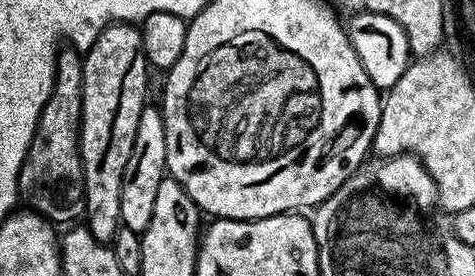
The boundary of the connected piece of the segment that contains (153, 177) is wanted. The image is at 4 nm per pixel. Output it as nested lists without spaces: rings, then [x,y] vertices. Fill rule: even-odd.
[[[144,106],[137,122],[137,138],[133,138],[133,154],[129,166],[125,166],[125,178],[121,182],[120,225],[128,232],[142,234],[153,222],[153,206],[157,203],[157,190],[168,175],[165,154],[165,122],[158,107]]]

